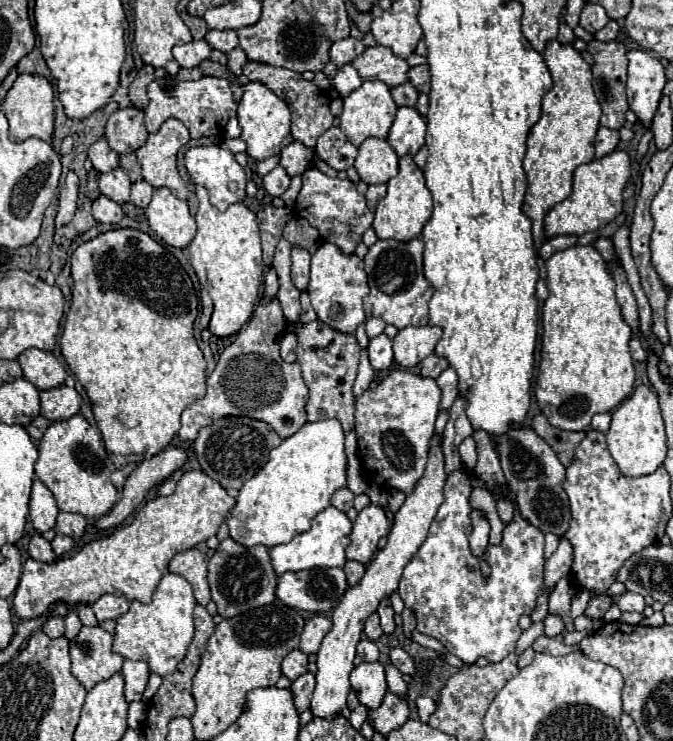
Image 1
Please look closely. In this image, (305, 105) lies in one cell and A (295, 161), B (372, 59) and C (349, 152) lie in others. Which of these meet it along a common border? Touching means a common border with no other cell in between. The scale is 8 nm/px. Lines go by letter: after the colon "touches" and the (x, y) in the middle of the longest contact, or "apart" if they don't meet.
A: touches (302, 143)
B: apart
C: touches (320, 135)

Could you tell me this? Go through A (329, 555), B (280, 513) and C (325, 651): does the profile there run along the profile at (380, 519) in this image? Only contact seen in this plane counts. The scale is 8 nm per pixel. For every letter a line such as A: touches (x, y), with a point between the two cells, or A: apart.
A: touches (349, 541)
B: apart
C: touches (371, 558)

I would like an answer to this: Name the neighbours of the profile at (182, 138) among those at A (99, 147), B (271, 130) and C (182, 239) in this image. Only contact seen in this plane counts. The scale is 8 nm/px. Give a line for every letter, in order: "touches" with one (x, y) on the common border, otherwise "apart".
A: apart
B: apart
C: touches (171, 191)

